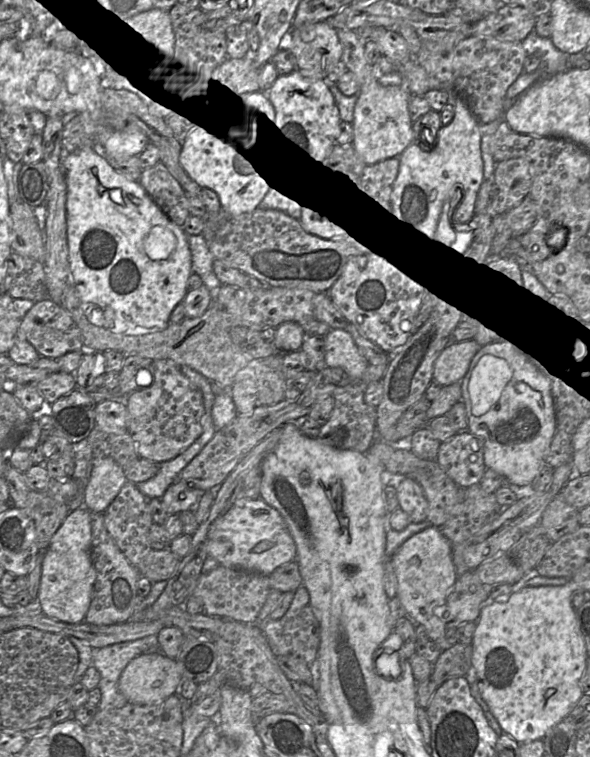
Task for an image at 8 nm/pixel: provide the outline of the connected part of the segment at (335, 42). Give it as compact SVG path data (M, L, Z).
M326 21L293 28L287 32L279 49L288 50L295 58L295 69L309 78L324 80L341 60L343 47L338 39L337 30Z

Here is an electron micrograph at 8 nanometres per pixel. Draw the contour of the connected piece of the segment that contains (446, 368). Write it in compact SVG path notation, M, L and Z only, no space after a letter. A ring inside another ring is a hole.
M475 338L451 341L435 361L433 379L442 386L461 383L480 347Z

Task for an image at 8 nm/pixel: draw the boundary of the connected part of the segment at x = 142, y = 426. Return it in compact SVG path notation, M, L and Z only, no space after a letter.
M153 360L150 371L154 375L154 383L125 398L129 413L128 431L141 458L163 463L183 453L202 435L204 399L201 390L182 373L174 361Z

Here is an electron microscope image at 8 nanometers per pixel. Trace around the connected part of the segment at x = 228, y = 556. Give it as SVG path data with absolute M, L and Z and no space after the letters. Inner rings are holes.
M262 498L241 499L212 523L207 553L225 567L268 576L279 566L296 560L296 545L278 510Z

